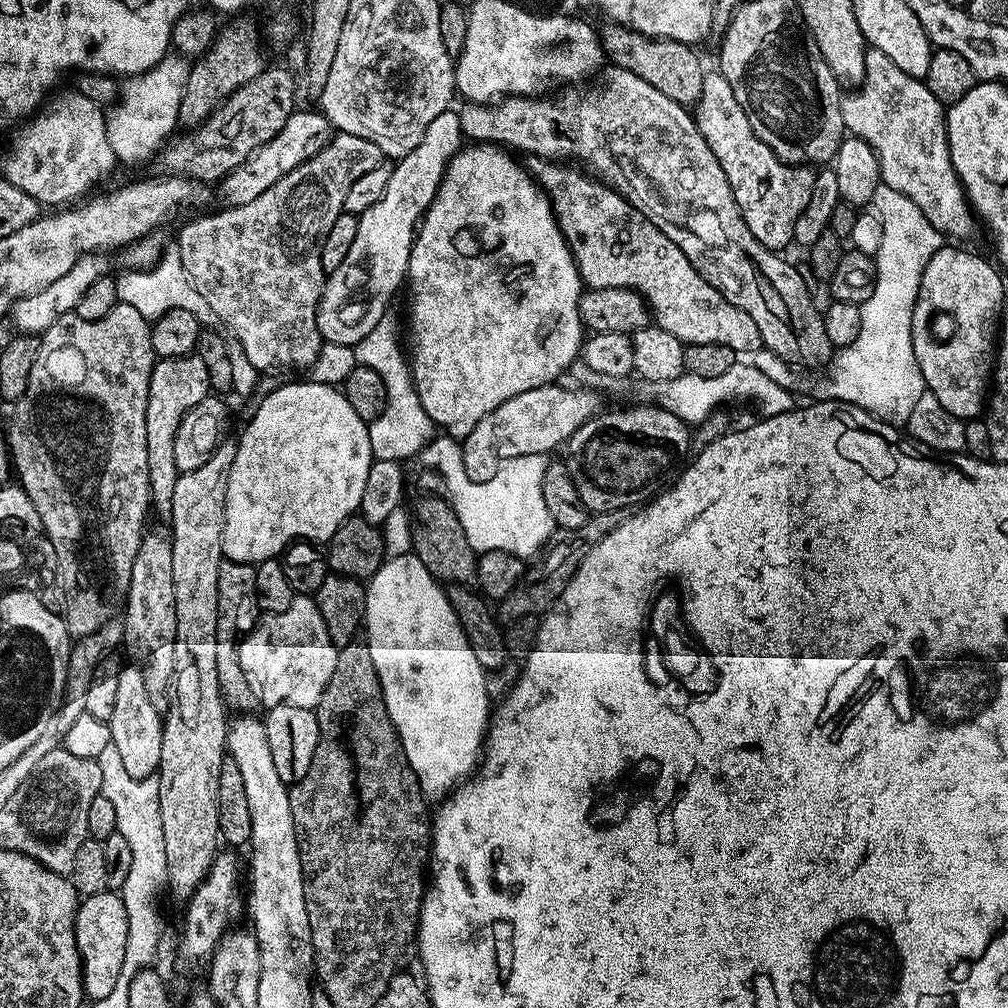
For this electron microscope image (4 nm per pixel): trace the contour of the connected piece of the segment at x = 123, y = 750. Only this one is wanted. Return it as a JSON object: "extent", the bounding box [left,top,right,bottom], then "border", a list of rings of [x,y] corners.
{"extent":[107,667,162,780],"border":[[[125,667],[118,677],[117,698],[114,701],[113,716],[107,720],[112,735],[112,744],[118,748],[118,755],[130,778],[144,780],[155,777],[162,754],[162,716],[152,706],[153,695],[144,685],[144,675],[138,669]]]}

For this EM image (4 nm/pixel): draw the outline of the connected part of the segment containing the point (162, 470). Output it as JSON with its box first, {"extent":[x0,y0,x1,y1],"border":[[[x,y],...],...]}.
{"extent":[146,354,210,514],"border":[[[199,354],[167,357],[153,365],[151,380],[148,383],[146,414],[148,491],[154,508],[164,514],[172,511],[174,486],[176,479],[182,475],[174,458],[174,442],[180,423],[186,413],[198,406],[198,402],[202,402],[202,398],[206,398],[210,393],[209,371],[205,360]]]}

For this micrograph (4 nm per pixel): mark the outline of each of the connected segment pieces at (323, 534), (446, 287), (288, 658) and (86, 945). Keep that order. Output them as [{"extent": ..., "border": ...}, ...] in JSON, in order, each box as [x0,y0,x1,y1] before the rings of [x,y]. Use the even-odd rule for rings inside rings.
[{"extent":[222,382,373,565],"border":[[[311,382],[312,384],[284,384],[276,388],[256,408],[252,421],[244,428],[240,436],[240,445],[236,448],[236,457],[232,460],[232,469],[226,475],[224,489],[224,538],[222,552],[233,564],[258,565],[263,560],[279,557],[284,549],[293,542],[327,542],[340,527],[359,509],[362,502],[362,490],[366,490],[366,478],[370,474],[373,462],[370,438],[365,417],[359,416],[350,406],[348,397],[339,387]]]},{"extent":[407,142,586,440],"border":[[[476,142],[452,155],[440,180],[439,190],[436,191],[422,221],[424,244],[413,243],[412,253],[408,259],[407,279],[410,284],[412,280],[412,313],[408,316],[408,332],[412,335],[412,381],[416,385],[418,398],[421,399],[426,414],[432,416],[437,427],[457,440],[463,440],[471,434],[474,426],[502,403],[522,392],[559,381],[559,376],[575,362],[576,358],[578,360],[586,340],[584,320],[580,317],[580,294],[584,291],[584,283],[568,247],[568,240],[556,221],[549,196],[542,188],[536,186],[529,174],[522,170],[506,149],[488,143],[492,142]]]},{"extent":[238,595,338,709],"border":[[[297,595],[281,612],[268,612],[261,615],[255,627],[239,641],[238,653],[240,666],[245,674],[244,683],[247,691],[256,695],[256,700],[264,704],[265,709],[279,704],[289,704],[299,708],[315,709],[320,703],[322,694],[336,673],[336,654],[338,645],[332,641],[326,630],[326,622],[320,613],[320,605],[307,595]]]},{"extent":[76,890,129,1002],"border":[[[112,890],[84,896],[76,911],[76,945],[84,975],[84,995],[95,1002],[110,994],[122,974],[126,958],[129,913],[123,898]]]}]

